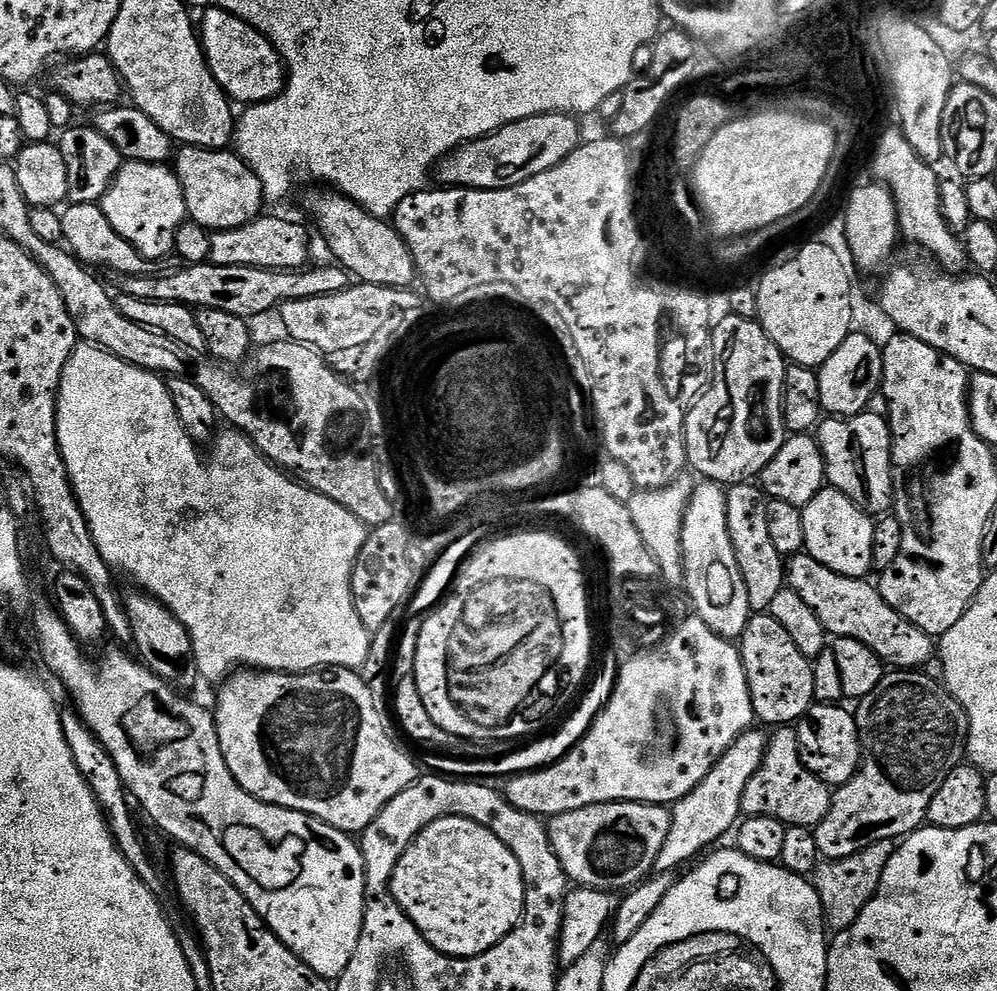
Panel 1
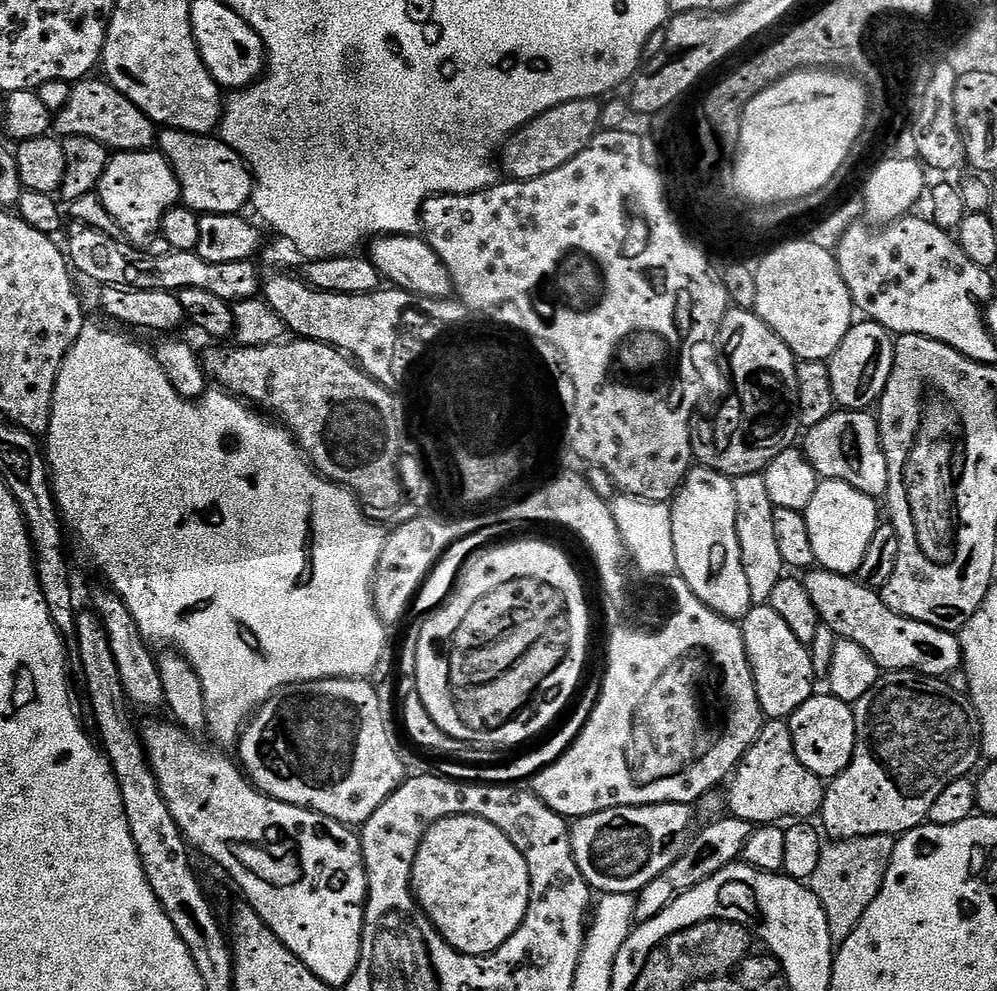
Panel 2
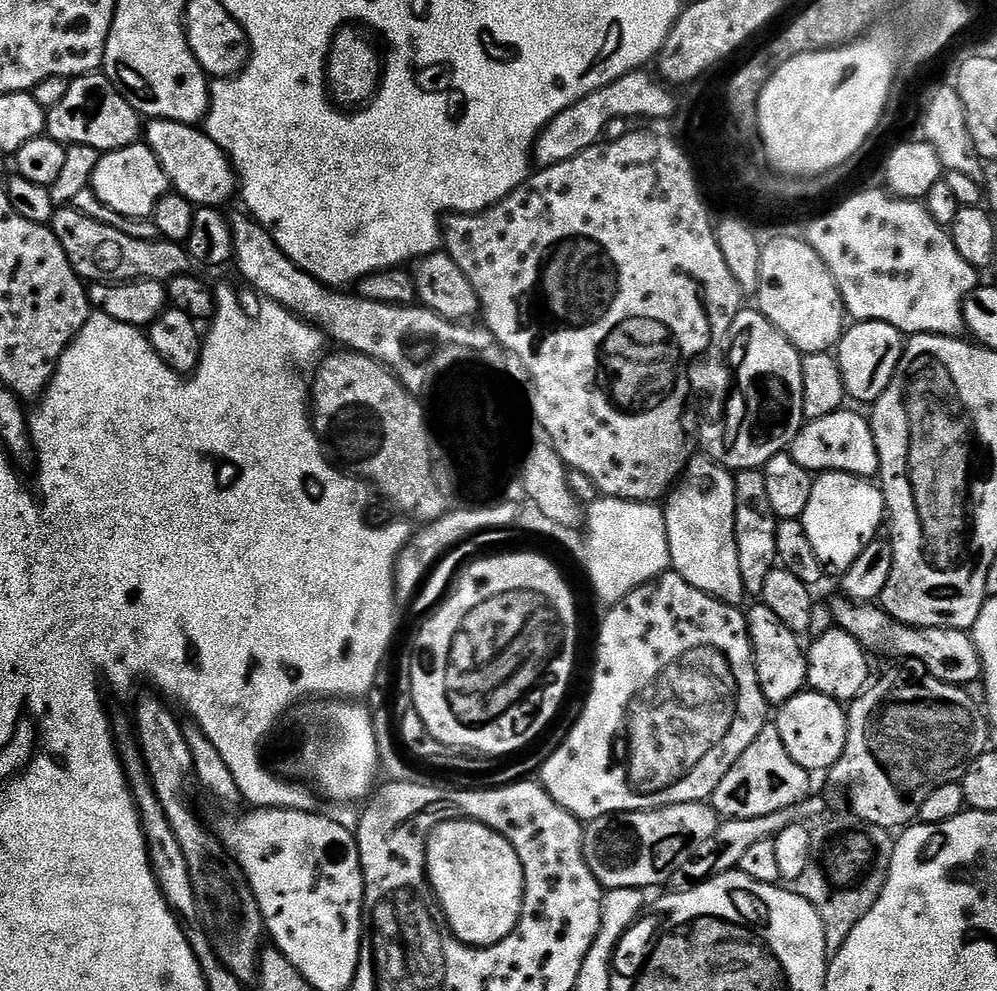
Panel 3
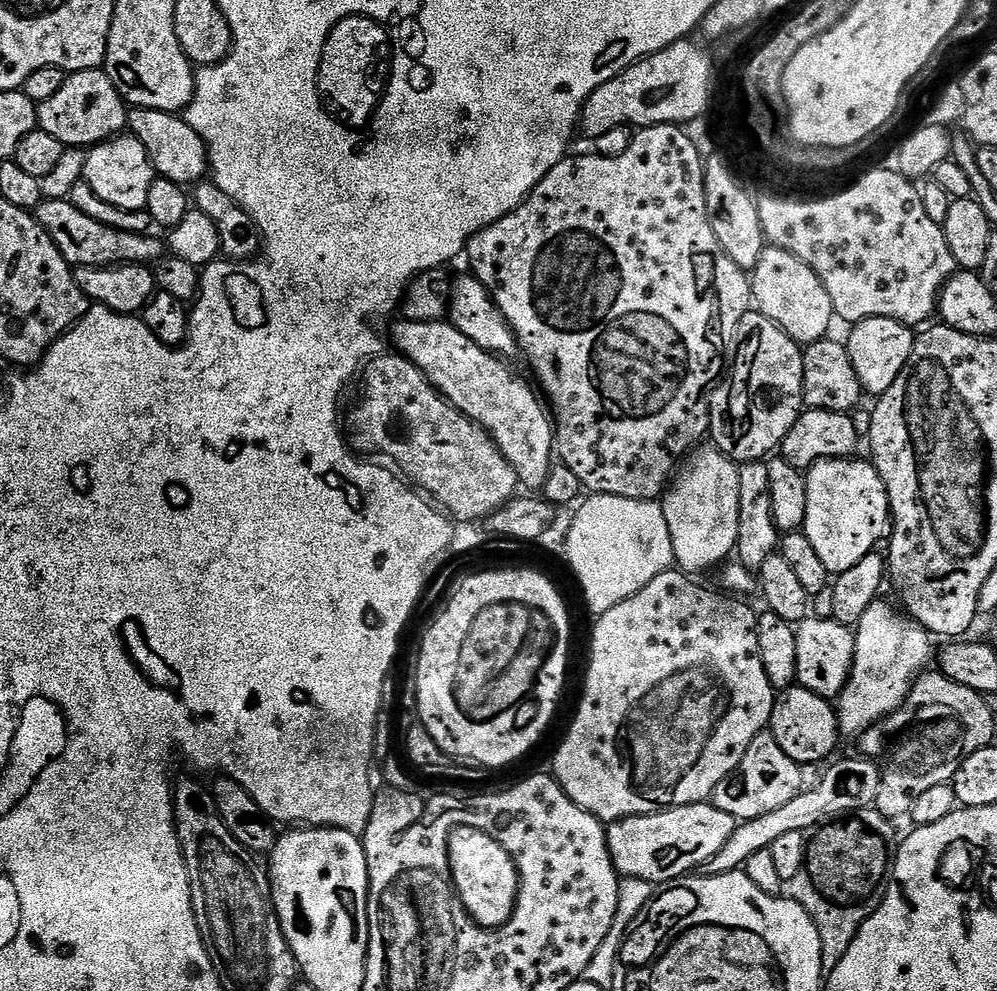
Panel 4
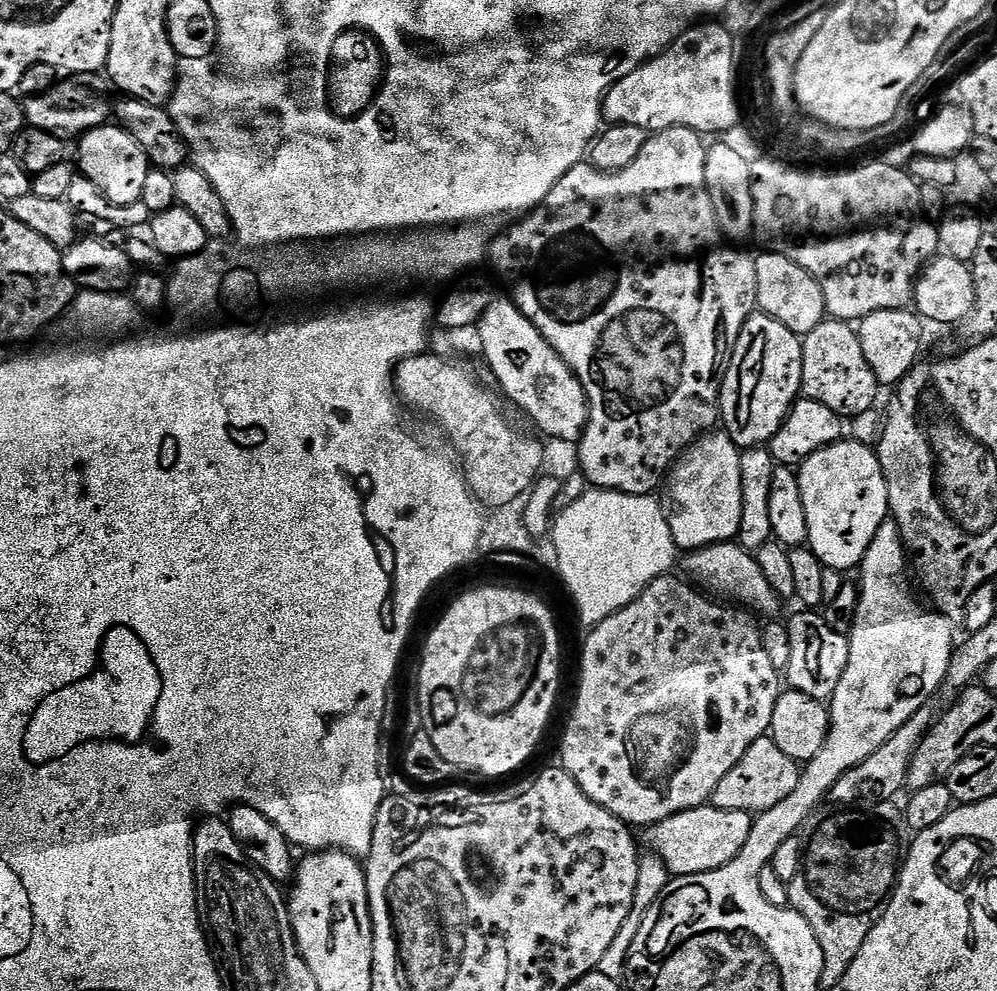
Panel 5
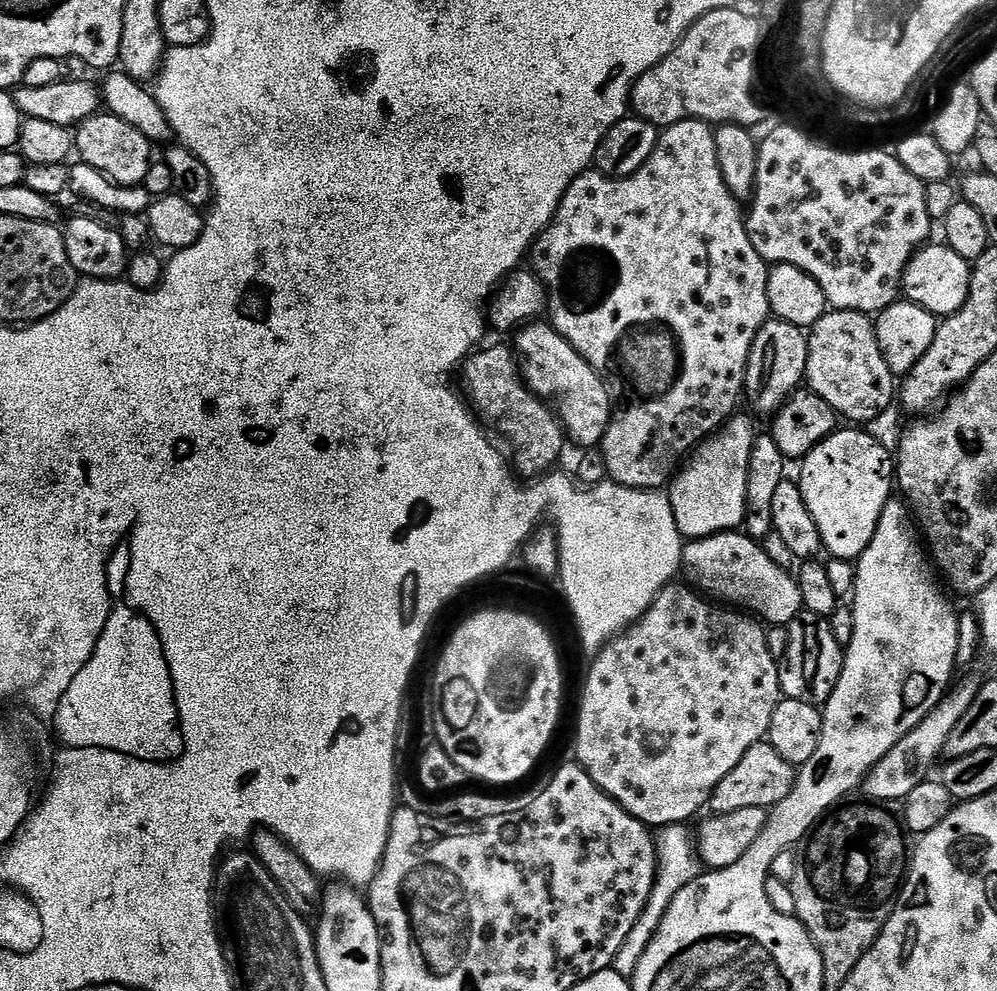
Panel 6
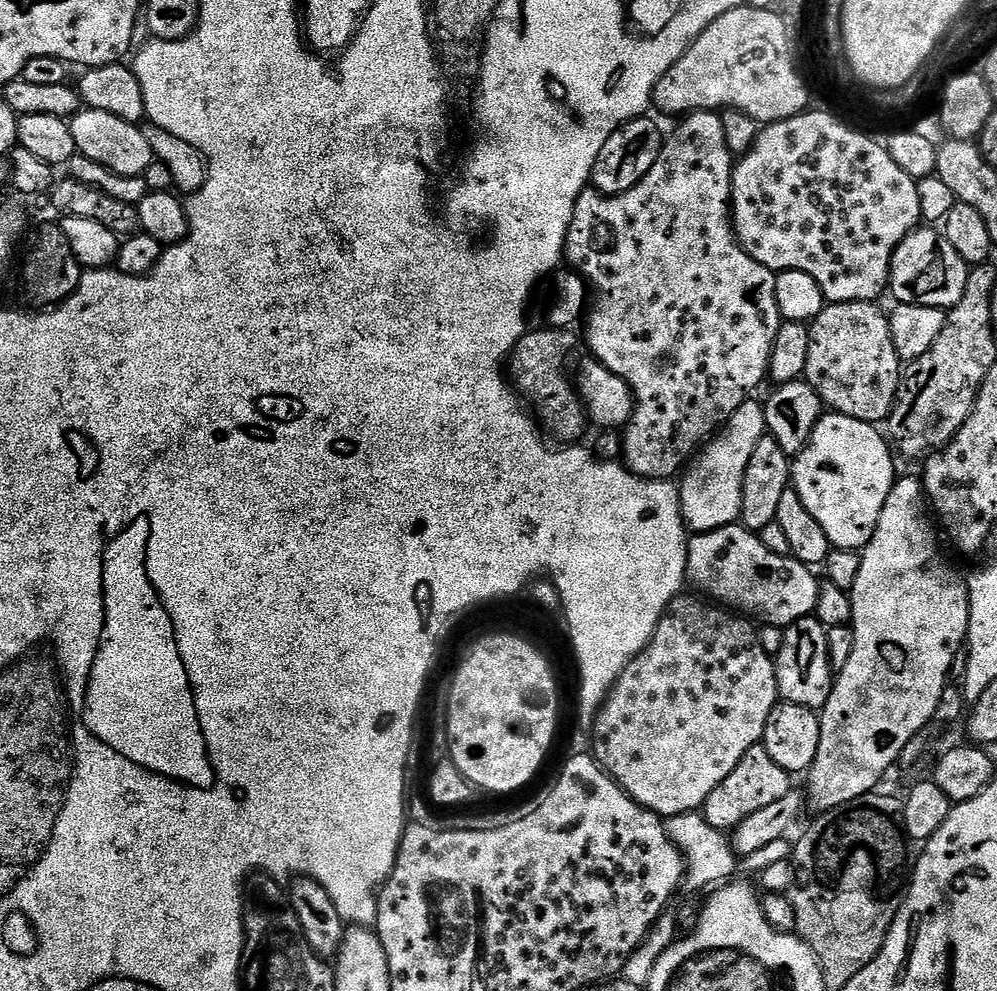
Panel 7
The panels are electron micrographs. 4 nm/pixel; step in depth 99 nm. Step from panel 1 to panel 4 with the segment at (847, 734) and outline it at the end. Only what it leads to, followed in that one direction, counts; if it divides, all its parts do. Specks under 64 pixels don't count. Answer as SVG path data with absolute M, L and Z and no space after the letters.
M793 686L777 695L770 731L778 746L786 750L794 763L801 766L820 764L835 750L836 743L842 740L837 709L828 704L831 703L825 697L799 686Z

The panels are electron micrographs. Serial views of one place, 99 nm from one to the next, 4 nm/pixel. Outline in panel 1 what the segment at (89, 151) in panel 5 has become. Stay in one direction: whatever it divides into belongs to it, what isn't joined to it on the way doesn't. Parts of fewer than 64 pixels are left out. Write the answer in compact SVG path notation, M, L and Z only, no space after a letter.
M141 160L121 163L112 185L98 203L106 214L106 222L110 222L110 226L114 226L114 230L149 262L173 255L178 230L188 220L180 180L167 163L151 164Z

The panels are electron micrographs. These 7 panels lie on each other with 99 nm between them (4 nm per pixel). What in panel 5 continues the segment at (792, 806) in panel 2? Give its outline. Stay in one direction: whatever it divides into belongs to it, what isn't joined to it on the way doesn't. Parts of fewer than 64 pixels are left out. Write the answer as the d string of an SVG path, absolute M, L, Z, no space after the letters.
M771 735L759 736L748 747L746 754L742 754L734 770L730 770L730 774L726 774L722 782L718 782L711 803L722 810L742 810L753 814L765 812L770 810L770 806L778 806L782 798L793 792L794 786L798 786L801 771L801 765L797 761L778 750Z

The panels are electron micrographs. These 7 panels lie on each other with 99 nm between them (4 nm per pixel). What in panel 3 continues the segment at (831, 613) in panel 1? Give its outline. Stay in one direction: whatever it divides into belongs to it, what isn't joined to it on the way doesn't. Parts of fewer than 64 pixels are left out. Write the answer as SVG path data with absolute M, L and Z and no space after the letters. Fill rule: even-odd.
M839 598L832 604L835 627L850 634L865 650L889 652L892 656L922 662L922 666L934 678L947 684L969 686L981 679L980 659L971 635L953 628L909 628L892 619L883 608L872 602L857 602ZM873 648L873 649L872 649Z

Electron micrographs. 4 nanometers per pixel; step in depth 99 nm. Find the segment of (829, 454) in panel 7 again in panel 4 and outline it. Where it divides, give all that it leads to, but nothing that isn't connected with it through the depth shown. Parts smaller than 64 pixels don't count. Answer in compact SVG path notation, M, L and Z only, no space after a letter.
M860 459L819 460L806 472L806 518L802 531L830 574L845 572L862 562L890 528L886 486L871 459Z

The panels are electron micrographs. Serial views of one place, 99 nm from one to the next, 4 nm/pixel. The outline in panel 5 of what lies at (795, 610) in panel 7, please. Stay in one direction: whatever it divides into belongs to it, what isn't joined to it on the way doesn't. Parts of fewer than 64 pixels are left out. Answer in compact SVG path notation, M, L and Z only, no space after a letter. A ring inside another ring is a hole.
M739 543L707 545L696 551L689 551L684 558L684 568L688 571L687 579L697 589L708 594L715 594L721 601L731 602L744 610L751 610L761 617L762 615L768 616L764 618L775 617L772 615L779 610L782 597L763 574L762 566L757 562L755 555L741 548ZM712 592L717 592L717 594Z

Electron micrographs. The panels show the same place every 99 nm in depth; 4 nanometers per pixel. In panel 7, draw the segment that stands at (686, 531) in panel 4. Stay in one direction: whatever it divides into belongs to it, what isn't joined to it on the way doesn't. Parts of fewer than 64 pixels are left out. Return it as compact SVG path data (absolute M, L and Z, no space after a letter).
M744 400L737 410L698 451L680 481L680 512L689 531L710 532L735 523L741 512L742 482L758 442L767 433L763 403Z

